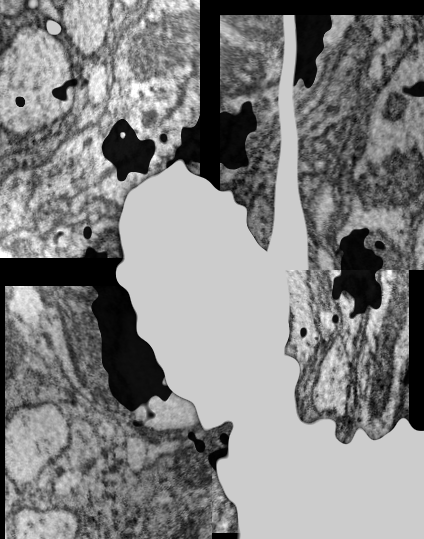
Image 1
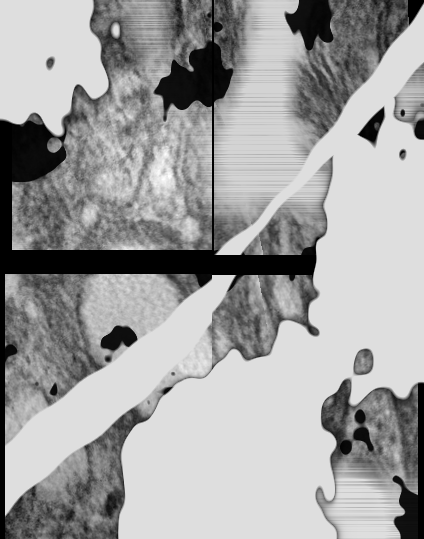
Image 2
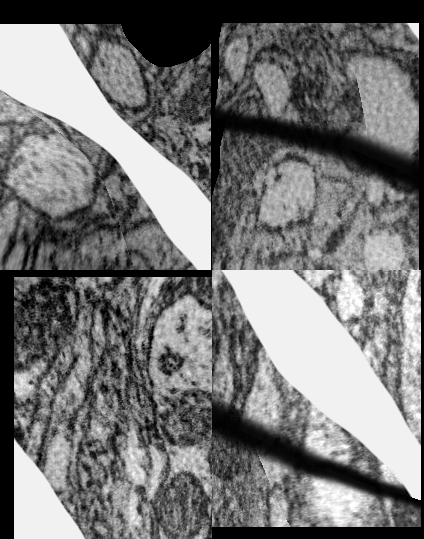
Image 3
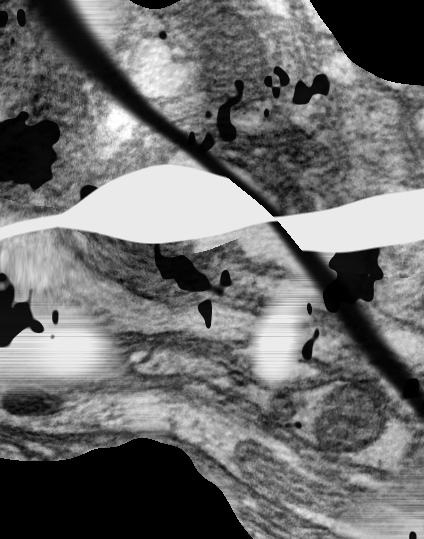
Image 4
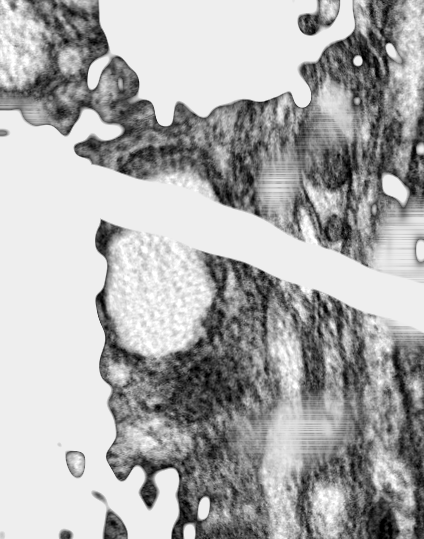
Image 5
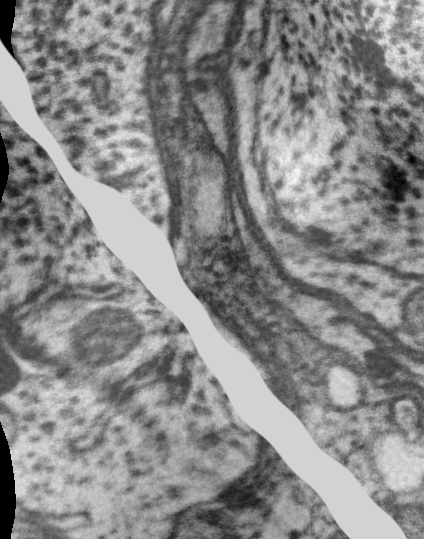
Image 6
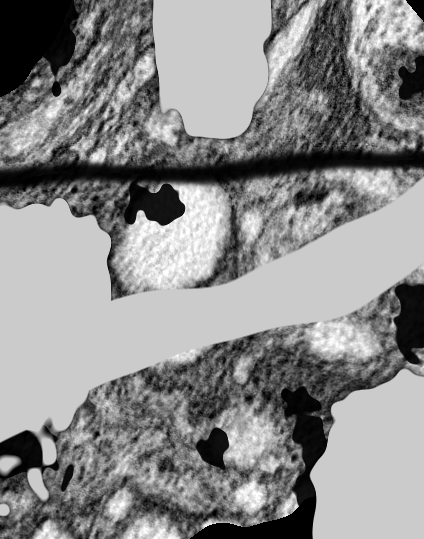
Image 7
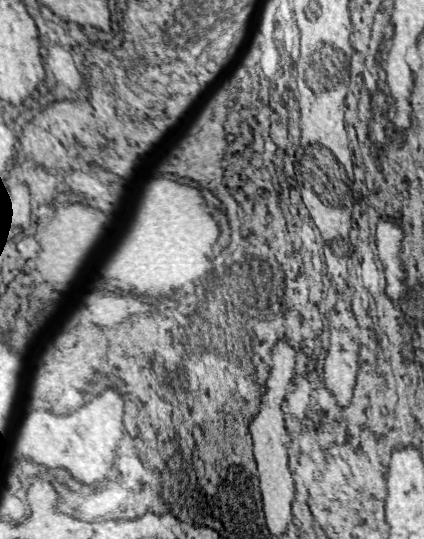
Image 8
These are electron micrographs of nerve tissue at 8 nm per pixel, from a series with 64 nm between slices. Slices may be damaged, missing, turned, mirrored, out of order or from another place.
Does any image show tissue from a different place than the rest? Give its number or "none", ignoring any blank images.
6

